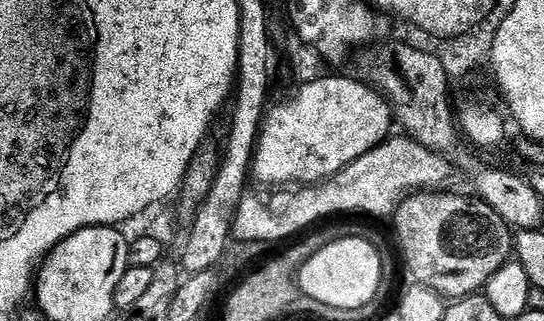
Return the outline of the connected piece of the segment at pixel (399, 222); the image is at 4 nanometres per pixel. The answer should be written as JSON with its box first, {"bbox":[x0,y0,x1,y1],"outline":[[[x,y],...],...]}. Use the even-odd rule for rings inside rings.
{"bbox":[392,192,514,300],"outline":[[[415,192],[411,194],[394,211],[392,223],[394,222],[394,234],[398,237],[398,250],[402,253],[402,262],[406,265],[407,272],[410,273],[409,281],[419,286],[425,286],[428,290],[435,290],[437,294],[442,295],[443,299],[457,300],[479,293],[488,284],[488,280],[492,280],[492,276],[496,276],[496,272],[500,272],[500,268],[504,268],[504,264],[511,261],[514,252],[514,234],[509,224],[502,221],[488,204],[481,201],[478,206],[470,206],[471,197],[446,193],[450,192]]]}

